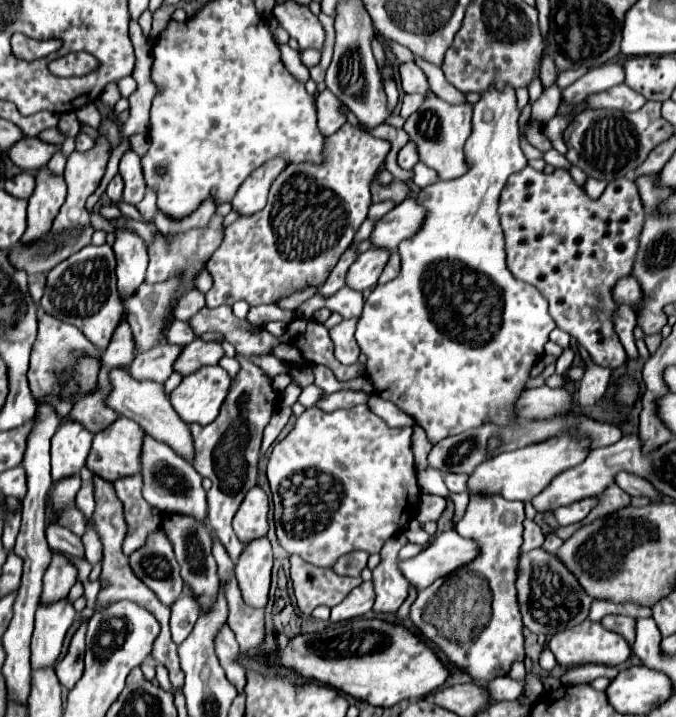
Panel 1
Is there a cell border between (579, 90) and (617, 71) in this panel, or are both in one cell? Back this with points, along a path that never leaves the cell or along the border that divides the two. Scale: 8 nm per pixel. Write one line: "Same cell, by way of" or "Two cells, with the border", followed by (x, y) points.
Same cell, by way of (598, 81)

